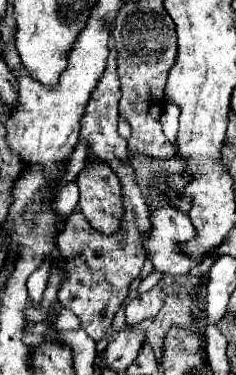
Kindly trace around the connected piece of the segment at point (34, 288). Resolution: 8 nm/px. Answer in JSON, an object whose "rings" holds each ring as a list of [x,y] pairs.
{"rings":[[[43,261],[41,267],[37,271],[33,271],[27,279],[27,291],[29,291],[29,299],[33,303],[33,307],[41,307],[41,299],[43,299],[43,291],[47,287],[47,281],[49,281],[49,271],[53,267],[55,261]]]}

